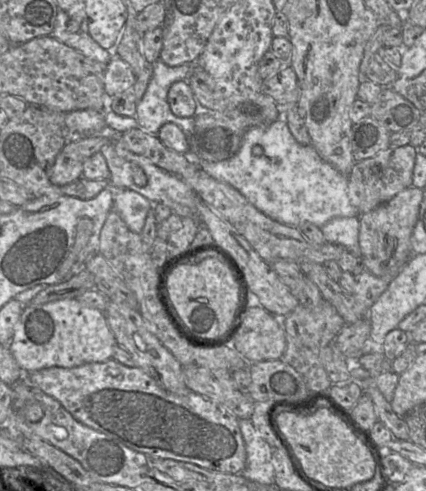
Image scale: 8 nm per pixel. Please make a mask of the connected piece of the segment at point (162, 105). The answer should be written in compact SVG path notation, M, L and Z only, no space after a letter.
M161 59L152 64L152 75L147 86L147 90L140 101L137 102L137 109L135 118L139 124L138 128L142 129L144 132L152 136L157 136L160 128L166 123L176 124L186 135L187 139L190 140L191 148L191 136L194 129L194 117L184 118L176 116L170 109L169 103L167 101L167 96L170 87L177 81L186 81L188 77L192 74L193 69L195 68L195 63L187 63L180 66L171 67L165 64Z

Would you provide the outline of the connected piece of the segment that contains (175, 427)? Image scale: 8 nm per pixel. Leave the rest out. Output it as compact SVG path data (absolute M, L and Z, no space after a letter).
M110 359L72 368L44 368L27 374L27 381L57 400L80 423L149 457L191 463L230 474L241 474L246 467L247 454L240 419L231 410L194 392L169 392L138 367L128 367Z

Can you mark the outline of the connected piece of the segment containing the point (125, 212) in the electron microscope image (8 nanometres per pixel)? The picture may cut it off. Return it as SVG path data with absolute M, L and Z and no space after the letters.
M125 188L112 189L114 189L113 209L131 231L140 234L153 203L135 191Z

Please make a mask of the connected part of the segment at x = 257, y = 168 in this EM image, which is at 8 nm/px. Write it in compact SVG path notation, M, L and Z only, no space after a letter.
M282 117L269 126L247 129L238 151L230 158L197 162L202 171L238 190L279 223L297 228L304 223L322 227L334 218L359 218L359 211L348 196L347 176L325 162L312 145L299 144Z

